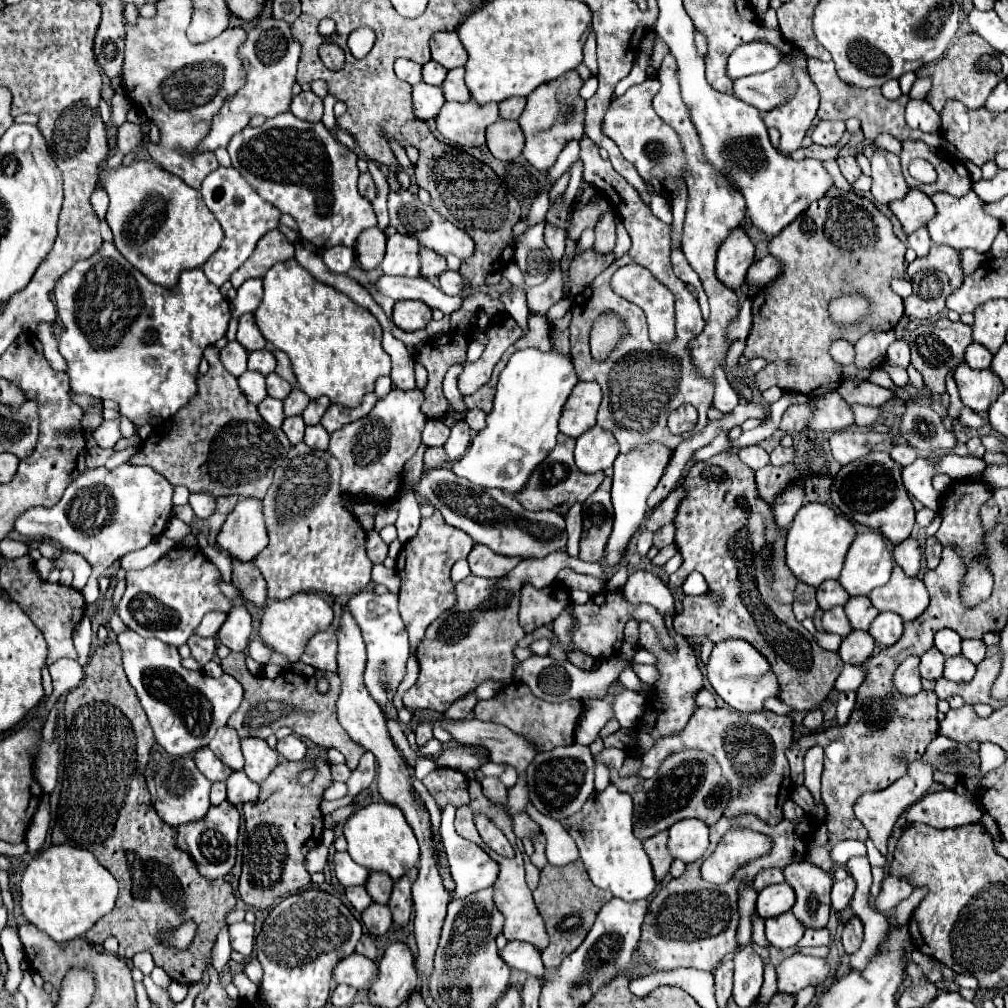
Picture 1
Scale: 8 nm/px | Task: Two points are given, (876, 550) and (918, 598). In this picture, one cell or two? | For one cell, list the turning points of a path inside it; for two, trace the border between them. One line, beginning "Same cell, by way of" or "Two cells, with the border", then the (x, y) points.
Two cells, with the border (869, 596), (874, 589), (877, 589), (878, 587), (881, 587), (882, 585), (886, 585), (886, 583), (888, 583), (895, 565)

